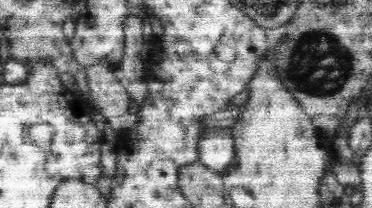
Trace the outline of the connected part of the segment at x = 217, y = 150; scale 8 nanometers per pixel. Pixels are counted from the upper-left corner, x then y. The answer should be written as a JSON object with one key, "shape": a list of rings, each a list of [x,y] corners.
{"shape":[[[229,129],[206,130],[200,140],[198,162],[208,168],[222,172],[234,163],[235,140]]]}

